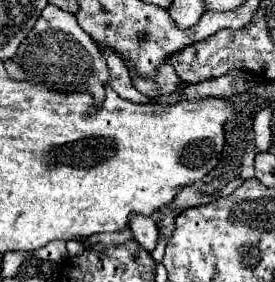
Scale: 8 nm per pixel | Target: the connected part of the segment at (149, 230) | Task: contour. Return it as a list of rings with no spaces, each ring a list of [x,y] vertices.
[[[137,214],[137,216],[131,216],[129,228],[131,228],[131,232],[133,232],[133,238],[135,238],[147,252],[151,252],[151,250],[155,248],[159,230],[157,230],[157,226],[155,226],[155,222],[153,222],[151,218],[139,216],[139,214]]]

